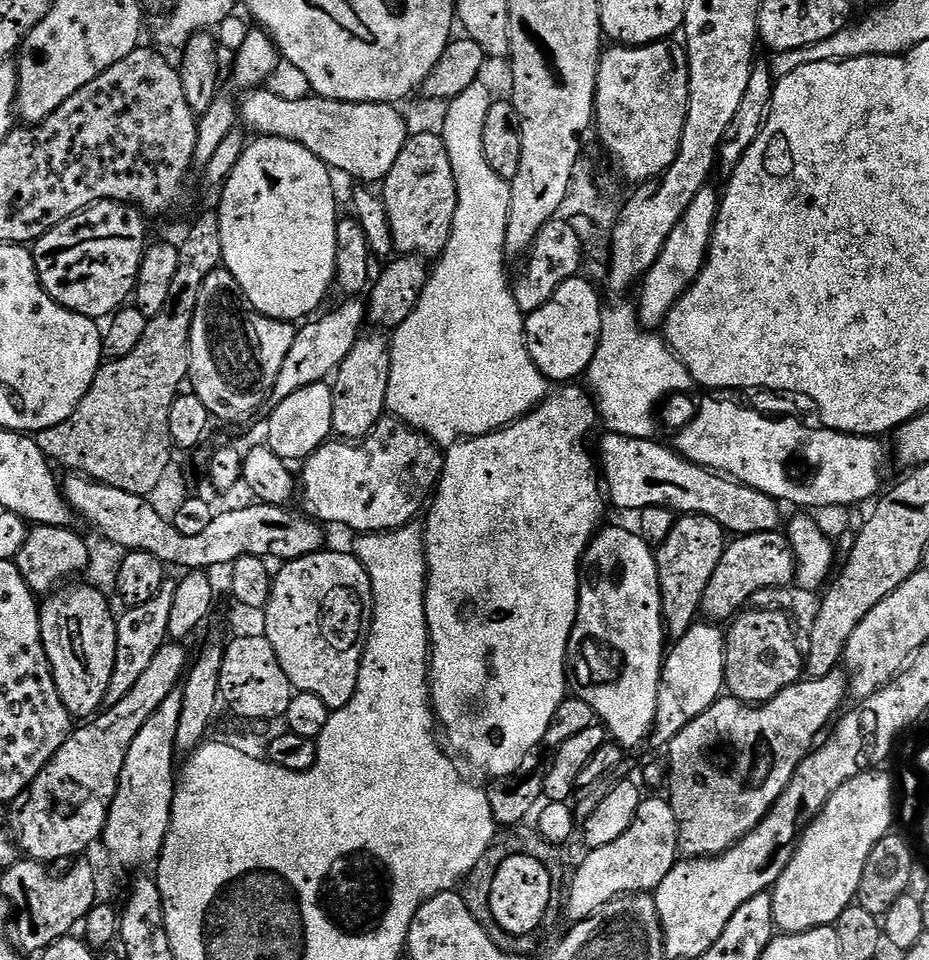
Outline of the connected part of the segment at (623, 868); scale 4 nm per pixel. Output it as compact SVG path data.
M645 798L638 806L638 814L634 818L630 830L626 830L626 834L622 834L622 838L610 842L610 846L591 849L587 853L588 857L577 866L576 873L572 876L572 885L568 888L569 921L575 922L590 918L594 913L601 912L613 900L637 894L655 893L662 878L666 878L666 874L670 874L670 870L676 865L679 852L680 831L678 822L674 818L674 810L668 805L667 799Z

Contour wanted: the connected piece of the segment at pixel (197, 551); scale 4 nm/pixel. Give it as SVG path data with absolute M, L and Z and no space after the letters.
M68 474L65 477L62 491L68 505L79 519L81 516L90 527L97 528L105 541L129 552L154 554L154 558L166 566L177 564L180 570L213 570L219 564L231 566L244 555L261 556L272 562L287 562L309 556L325 547L325 529L315 519L299 511L291 512L293 509L288 506L252 502L249 508L217 511L210 527L190 538L186 534L178 534L172 522L158 518L157 511L143 496L126 494L126 490L114 490L114 486L100 484L89 476Z

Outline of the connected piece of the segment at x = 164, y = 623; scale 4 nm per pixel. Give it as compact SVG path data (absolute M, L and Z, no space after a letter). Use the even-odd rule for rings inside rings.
M166 582L146 606L129 608L117 619L116 653L114 654L114 674L110 674L110 686L106 686L104 708L113 708L130 694L130 689L138 683L138 678L150 667L154 654L162 650L162 646L169 639L170 605L174 602L176 584Z

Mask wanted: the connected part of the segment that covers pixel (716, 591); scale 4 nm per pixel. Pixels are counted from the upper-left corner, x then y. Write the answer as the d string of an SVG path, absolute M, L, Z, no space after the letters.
M783 531L736 536L733 541L725 547L722 562L718 562L718 570L714 570L706 594L702 594L700 610L708 622L731 621L747 605L747 600L754 599L759 592L791 585L796 575L796 559Z

